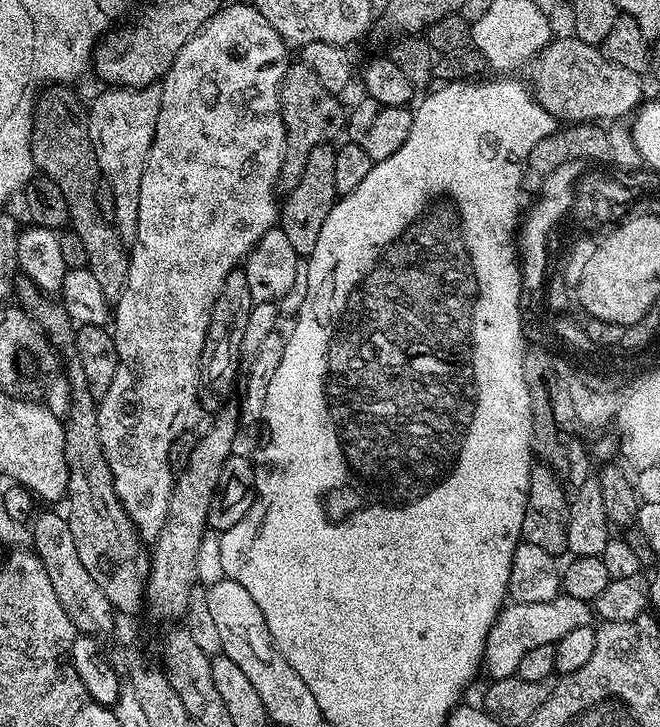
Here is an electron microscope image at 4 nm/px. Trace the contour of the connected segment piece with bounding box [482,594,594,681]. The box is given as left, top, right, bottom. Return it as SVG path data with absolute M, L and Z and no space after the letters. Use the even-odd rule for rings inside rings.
M563 594L550 602L509 603L500 609L500 617L494 622L486 638L483 671L488 671L493 681L514 676L518 670L518 662L522 662L522 657L530 654L530 650L538 650L538 646L547 644L555 646L559 640L566 638L566 634L570 634L570 630L592 624L593 620L594 608L589 601Z

